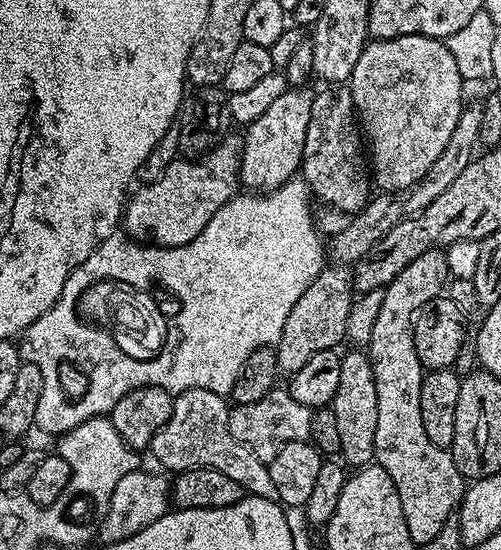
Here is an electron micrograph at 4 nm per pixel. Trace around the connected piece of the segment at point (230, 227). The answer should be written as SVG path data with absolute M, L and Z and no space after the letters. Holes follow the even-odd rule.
M291 179L273 192L245 195L249 196L232 196L223 208L215 210L211 222L207 222L205 227L205 232L209 234L196 236L174 252L158 251L157 260L153 257L154 245L130 240L125 234L114 234L101 241L98 248L70 272L63 286L63 294L55 302L55 306L50 312L31 322L31 326L25 329L19 340L22 357L28 363L39 366L43 374L43 394L37 407L36 427L39 426L43 431L54 434L69 432L75 426L79 426L81 416L85 416L85 408L81 408L81 412L73 412L73 420L69 420L69 405L73 400L63 398L57 390L65 357L73 357L76 362L77 356L83 356L85 368L89 368L88 382L105 384L105 396L109 396L109 388L117 388L117 392L127 394L129 384L133 384L133 380L153 380L153 386L156 388L162 388L165 380L181 380L181 384L169 384L169 392L178 394L187 391L188 388L206 388L225 398L232 393L235 378L250 354L257 348L276 345L277 339L283 334L283 322L287 322L287 314L291 314L291 306L299 302L303 290L307 290L307 286L315 282L321 269L326 267L327 248L323 240L317 237L317 224L313 221L312 210L309 209L311 193L304 179ZM216 228L225 228L225 237L222 240L217 236L209 236ZM98 280L122 280L128 284L132 281L140 284L151 280L151 291L148 294L159 306L165 319L165 341L159 355L152 356L150 360L140 360L137 368L125 368L125 372L121 372L121 368L117 368L113 363L118 357L113 352L114 343L101 350L87 350L85 334L79 335L79 332L86 332L85 328L76 324L72 312L76 308L79 296ZM163 282L169 286L171 294L155 294L163 286Z

